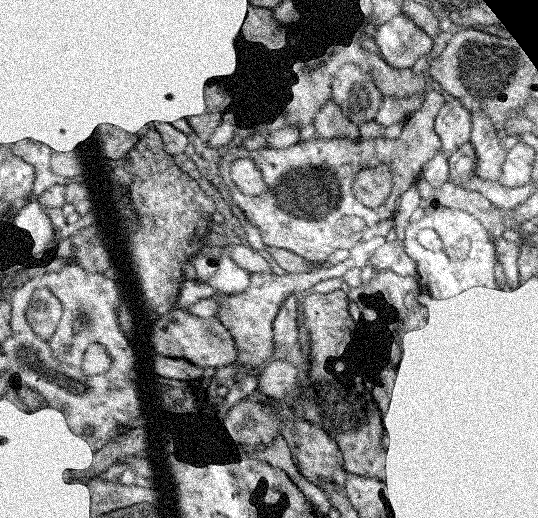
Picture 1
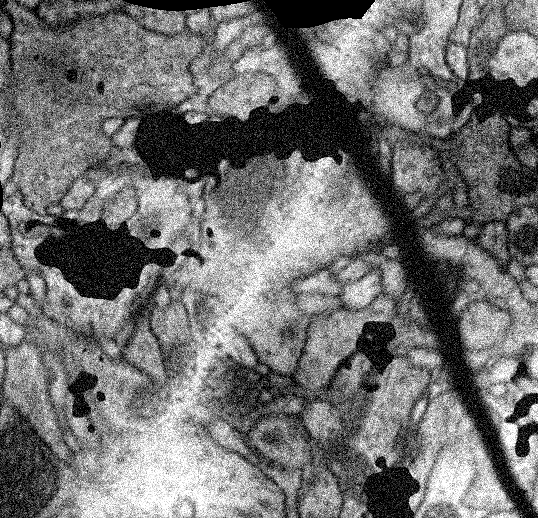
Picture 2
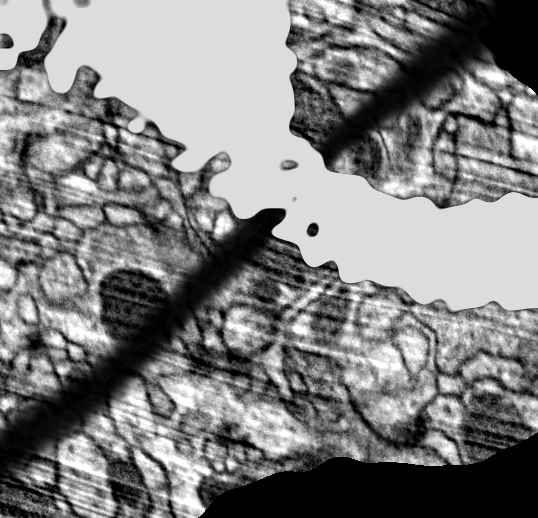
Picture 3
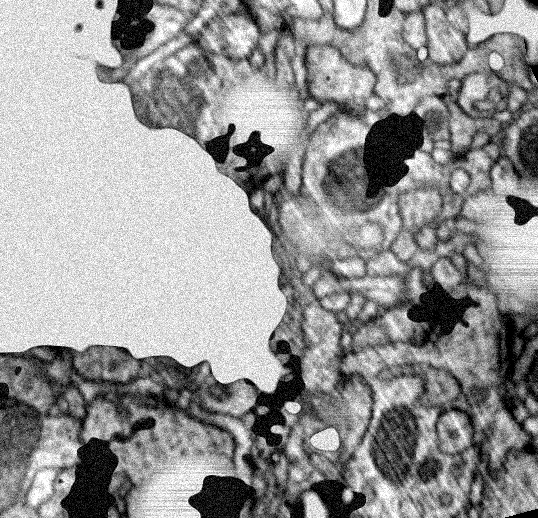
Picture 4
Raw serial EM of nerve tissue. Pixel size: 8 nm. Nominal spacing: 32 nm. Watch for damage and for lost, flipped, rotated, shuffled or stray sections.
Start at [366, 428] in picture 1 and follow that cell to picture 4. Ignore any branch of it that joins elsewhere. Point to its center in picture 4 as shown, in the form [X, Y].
[325, 411]

